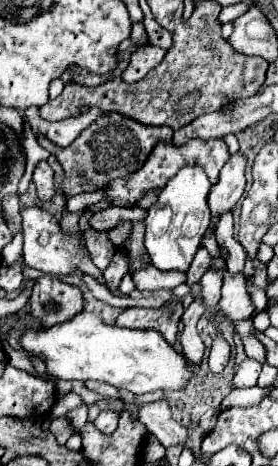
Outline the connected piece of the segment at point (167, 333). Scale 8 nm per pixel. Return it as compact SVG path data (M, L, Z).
M173 300L159 310L147 310L147 308L123 310L115 324L121 328L131 328L131 330L133 328L135 330L157 330L169 344L175 344L177 324L181 316L183 316L183 304L179 300Z

